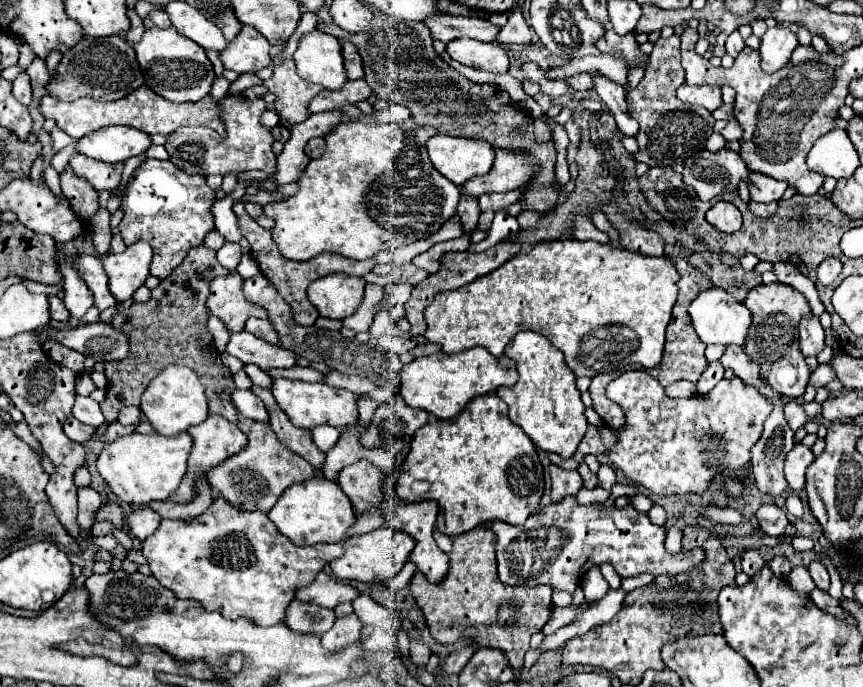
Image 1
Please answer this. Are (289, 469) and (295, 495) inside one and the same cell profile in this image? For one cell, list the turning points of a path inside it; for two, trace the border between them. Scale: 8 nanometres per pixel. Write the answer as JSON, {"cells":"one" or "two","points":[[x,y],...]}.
{"cells":"two","points":[[268,513],[290,486],[300,485],[302,482],[312,480],[318,474]]}

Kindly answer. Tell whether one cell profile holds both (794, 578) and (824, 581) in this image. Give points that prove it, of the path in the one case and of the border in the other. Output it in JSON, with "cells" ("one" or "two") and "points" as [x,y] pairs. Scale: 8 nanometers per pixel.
{"cells":"two","points":[[808,567],[808,570],[810,571],[810,574],[812,575],[812,578],[814,579],[814,582],[816,583],[817,587]]}

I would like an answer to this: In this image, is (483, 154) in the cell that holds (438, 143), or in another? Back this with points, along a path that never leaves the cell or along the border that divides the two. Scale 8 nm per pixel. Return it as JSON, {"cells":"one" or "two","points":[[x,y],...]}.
{"cells":"one","points":[[461,146]]}

